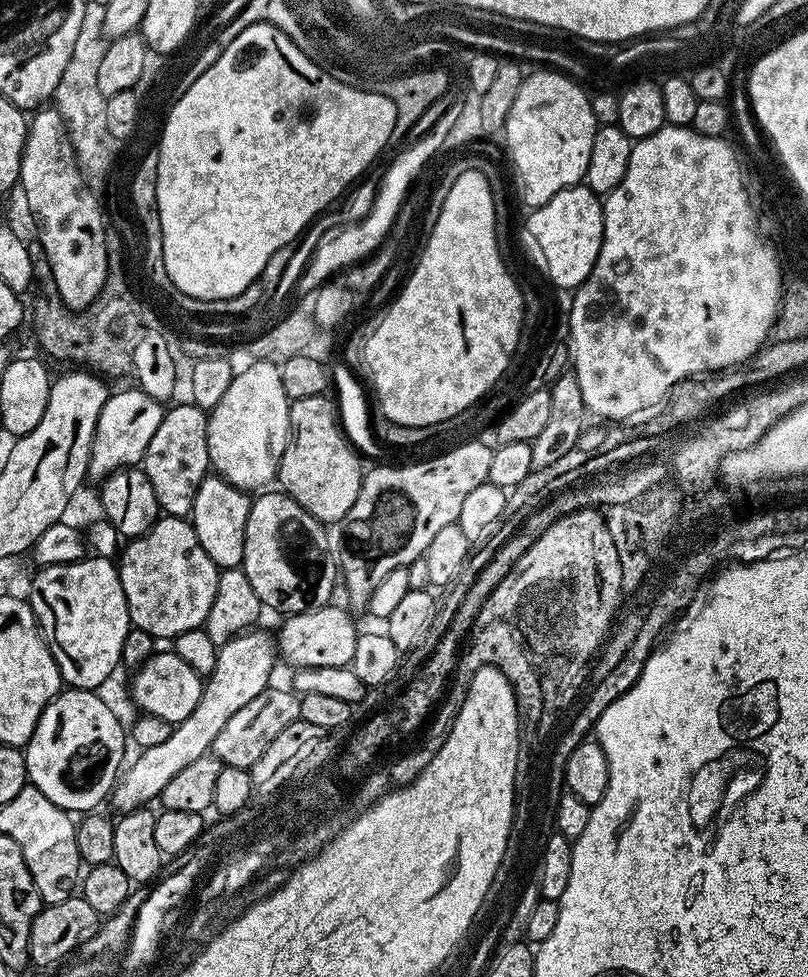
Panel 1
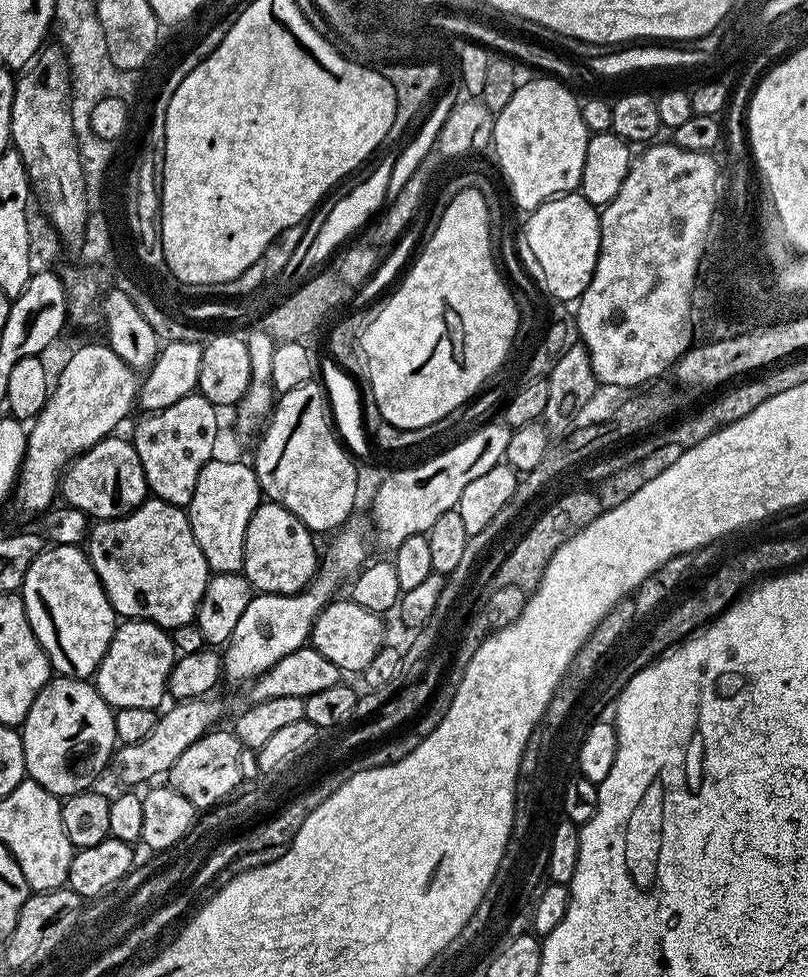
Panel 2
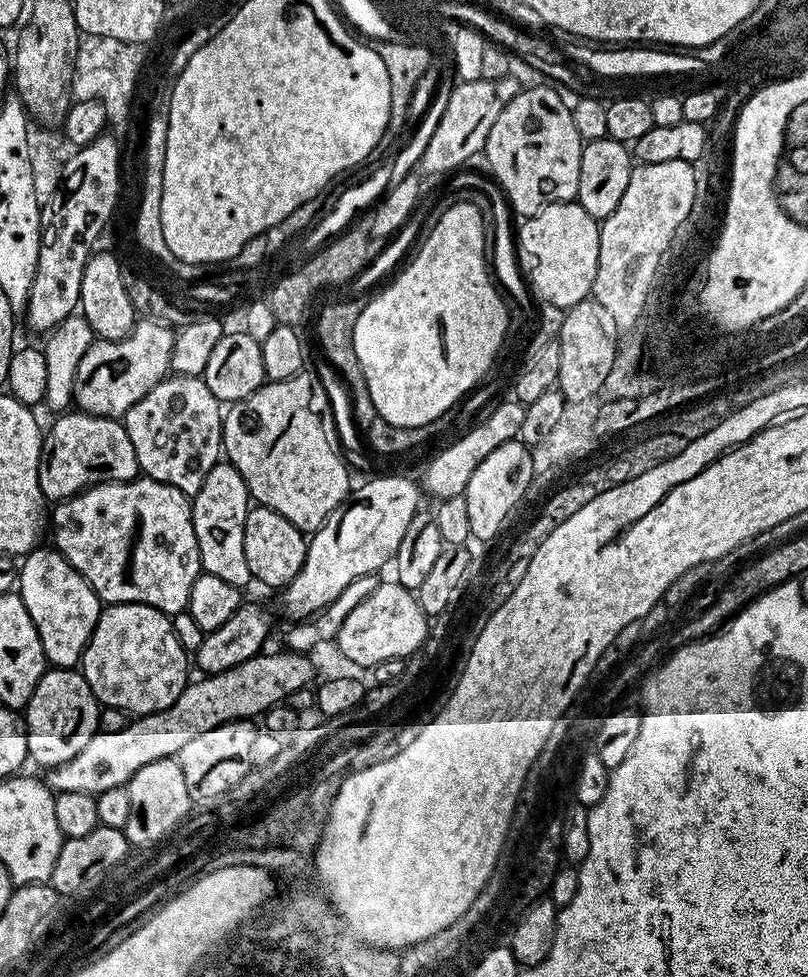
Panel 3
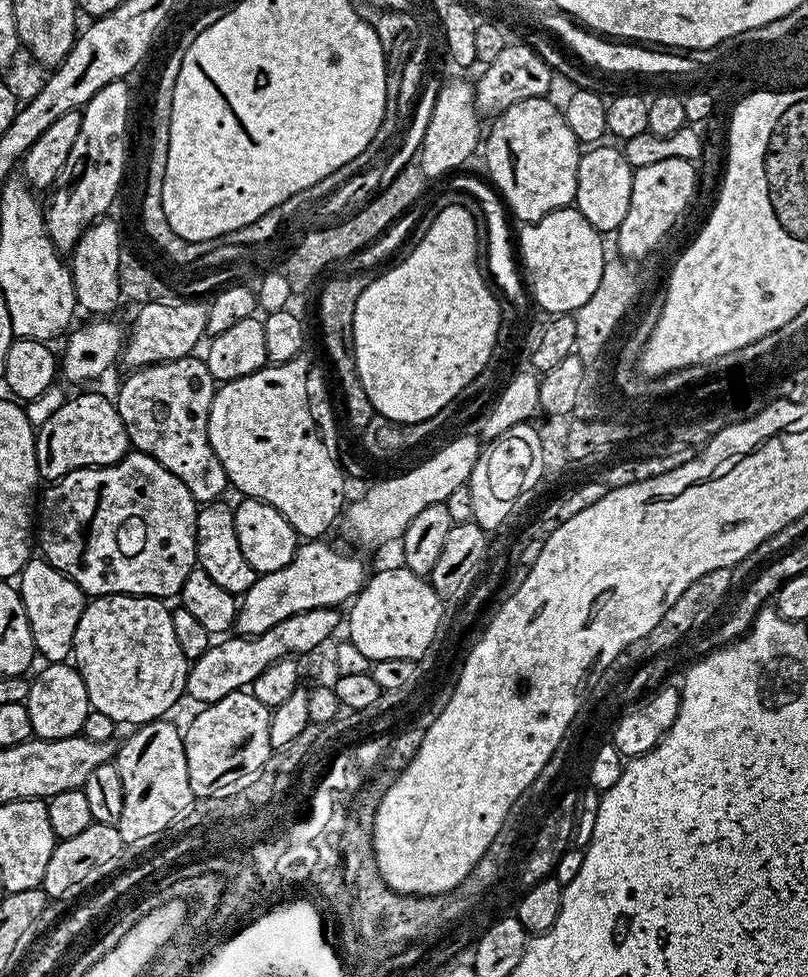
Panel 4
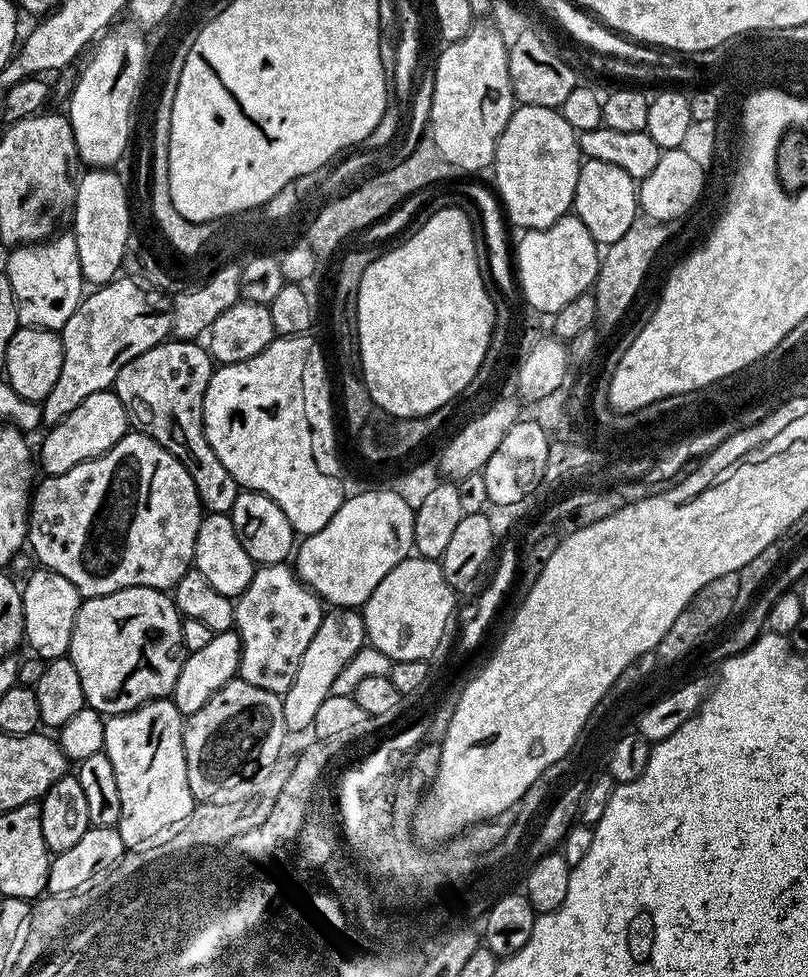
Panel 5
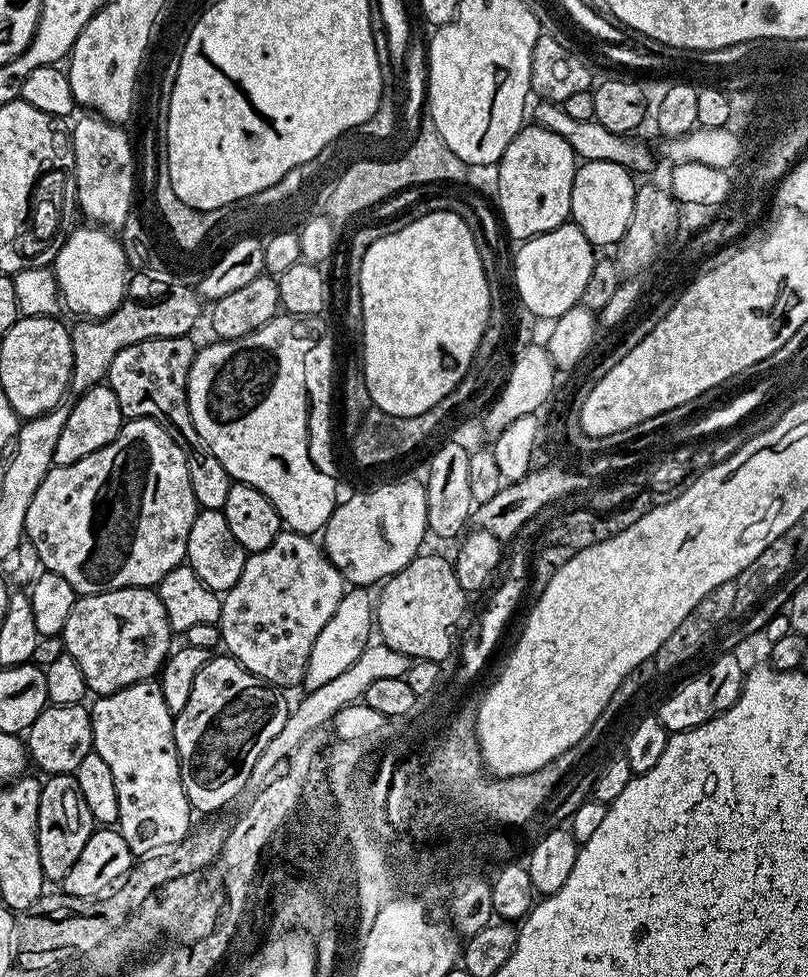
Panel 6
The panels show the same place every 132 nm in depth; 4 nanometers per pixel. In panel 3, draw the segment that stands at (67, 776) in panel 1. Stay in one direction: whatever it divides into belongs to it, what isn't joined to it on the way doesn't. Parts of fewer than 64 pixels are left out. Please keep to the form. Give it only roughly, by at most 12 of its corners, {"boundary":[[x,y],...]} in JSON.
{"boundary":[[45,671],[26,709],[29,761],[86,747],[101,705],[83,671]]}

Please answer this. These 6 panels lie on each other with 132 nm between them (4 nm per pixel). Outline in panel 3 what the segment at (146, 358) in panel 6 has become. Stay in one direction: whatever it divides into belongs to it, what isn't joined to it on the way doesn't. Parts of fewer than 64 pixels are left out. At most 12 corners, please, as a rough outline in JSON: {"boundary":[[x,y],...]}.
{"boundary":[[169,375],[122,417],[143,475],[188,497],[222,456],[222,402]]}

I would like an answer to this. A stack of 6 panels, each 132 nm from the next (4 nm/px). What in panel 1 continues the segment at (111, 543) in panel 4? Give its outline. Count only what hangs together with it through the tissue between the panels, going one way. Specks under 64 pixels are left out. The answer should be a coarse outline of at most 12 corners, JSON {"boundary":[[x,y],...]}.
{"boundary":[[183,516],[123,545],[131,627],[203,625],[221,573]]}

